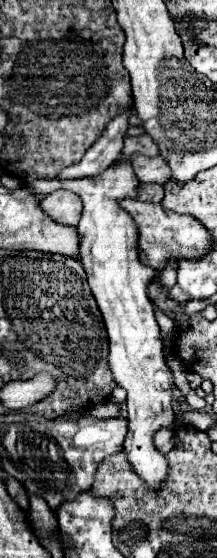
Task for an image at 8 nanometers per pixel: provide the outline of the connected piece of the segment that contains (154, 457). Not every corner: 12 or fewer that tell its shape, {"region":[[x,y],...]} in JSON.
{"region":[[124,156],[100,176],[32,180],[84,202],[80,262],[128,394],[128,462],[158,488],[152,436],[174,424],[172,372],[140,264]]}

